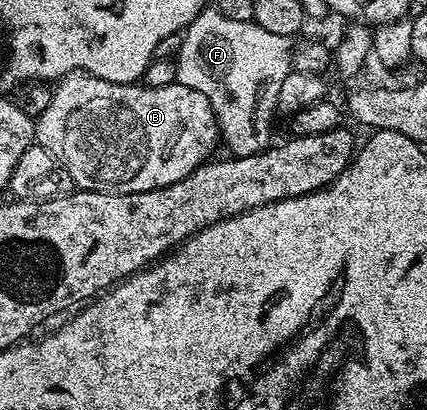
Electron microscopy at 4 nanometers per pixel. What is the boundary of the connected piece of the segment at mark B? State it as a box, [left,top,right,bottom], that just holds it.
[35,71,218,194]

